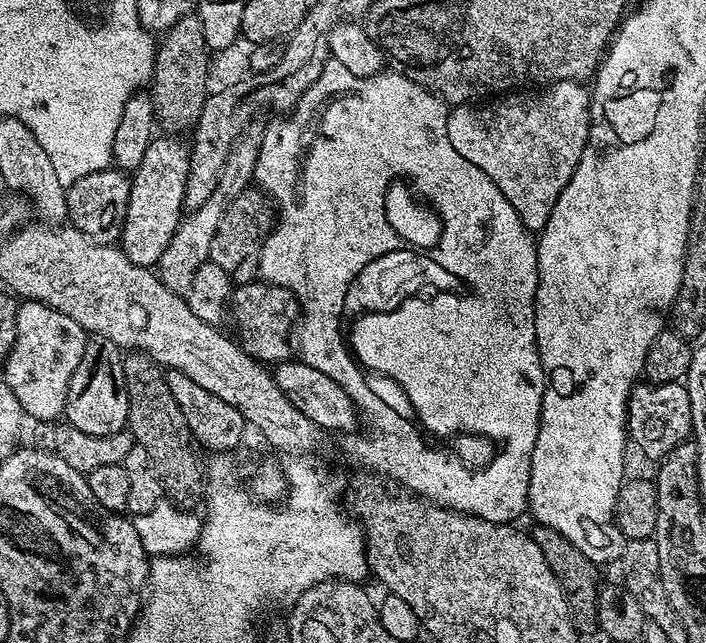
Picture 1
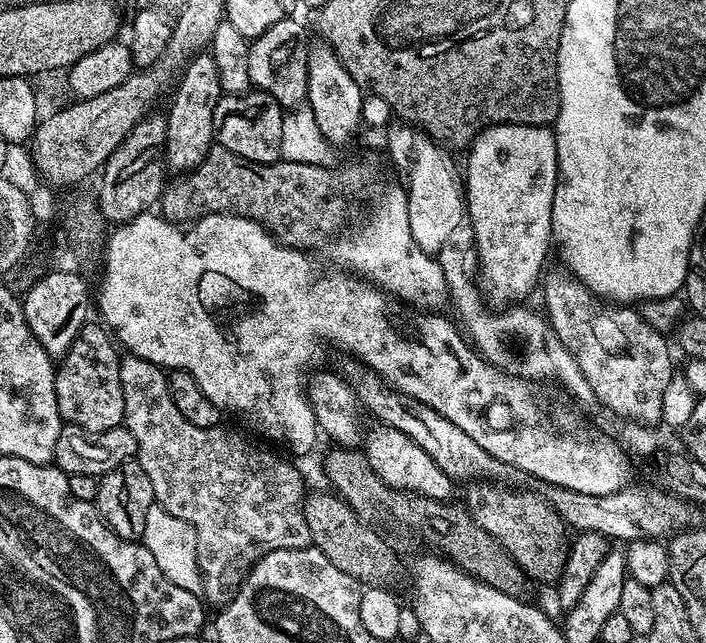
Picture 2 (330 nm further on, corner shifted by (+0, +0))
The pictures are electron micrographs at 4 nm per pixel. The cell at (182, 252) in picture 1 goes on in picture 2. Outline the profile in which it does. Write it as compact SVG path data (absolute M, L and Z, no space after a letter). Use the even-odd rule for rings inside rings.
M128 354L120 361L120 381L124 399L124 424L134 434L135 459L149 475L156 504L180 518L195 530L198 564L203 575L203 597L209 602L225 603L232 591L257 561L276 549L305 548L311 545L303 512L306 487L299 470L290 462L251 444L244 436L227 432L224 426L199 428L186 422L178 406L170 402L165 369Z

